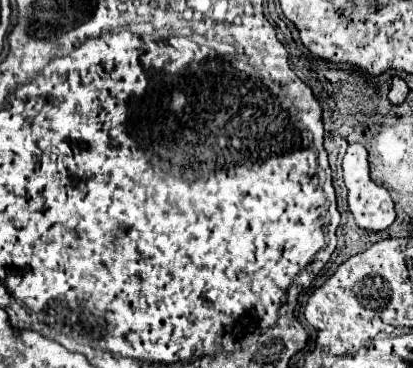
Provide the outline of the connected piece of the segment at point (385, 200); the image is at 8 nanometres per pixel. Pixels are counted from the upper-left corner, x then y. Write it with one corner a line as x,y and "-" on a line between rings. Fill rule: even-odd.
359,143
349,145
349,149
343,157
343,175
345,175
345,185
349,189
349,211
353,213
355,223
367,231
385,231
395,221
393,201
385,187
379,187
371,181
367,151
363,145
359,145

